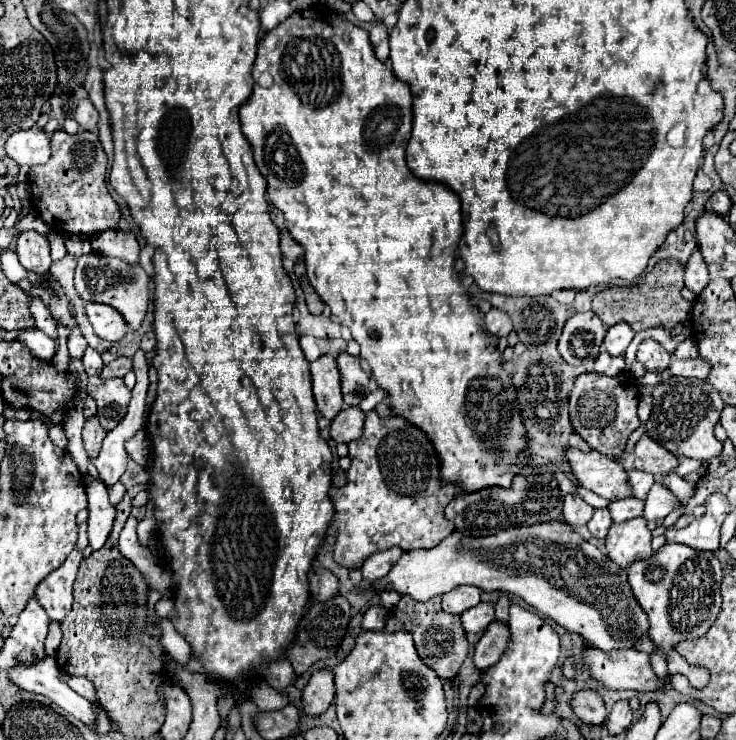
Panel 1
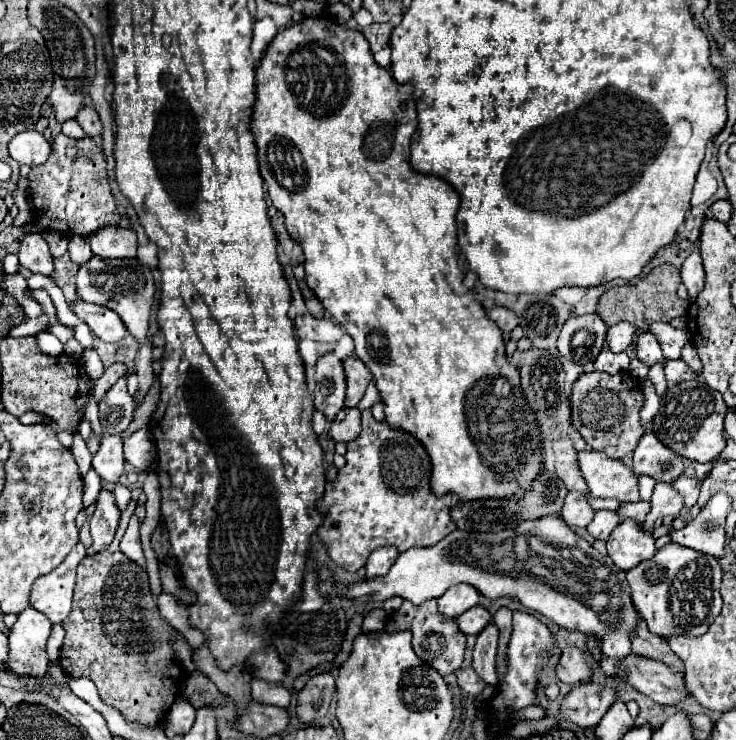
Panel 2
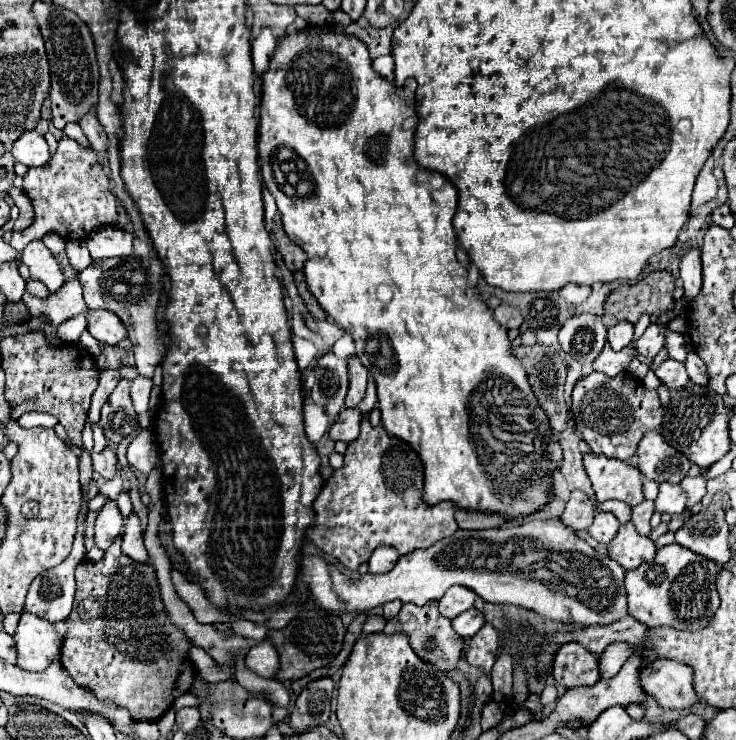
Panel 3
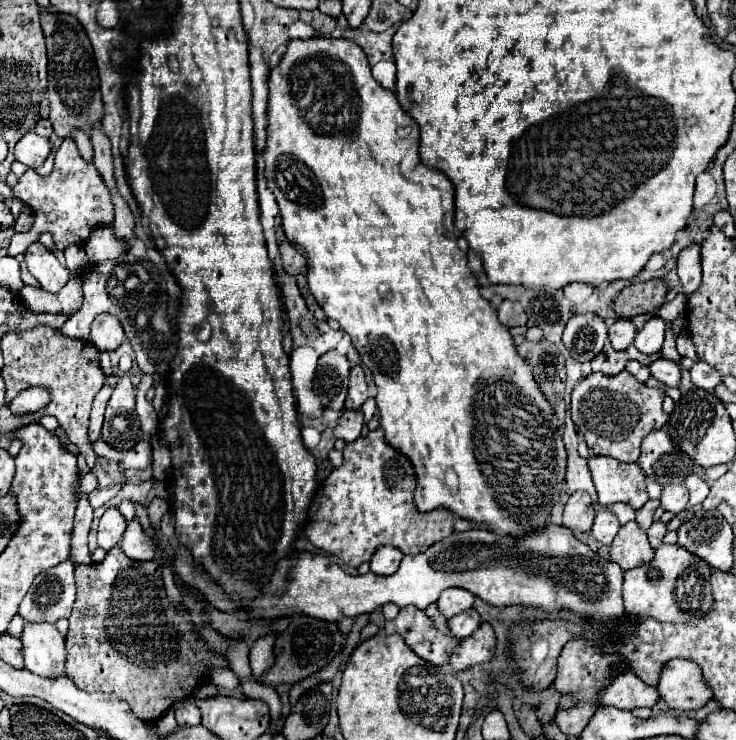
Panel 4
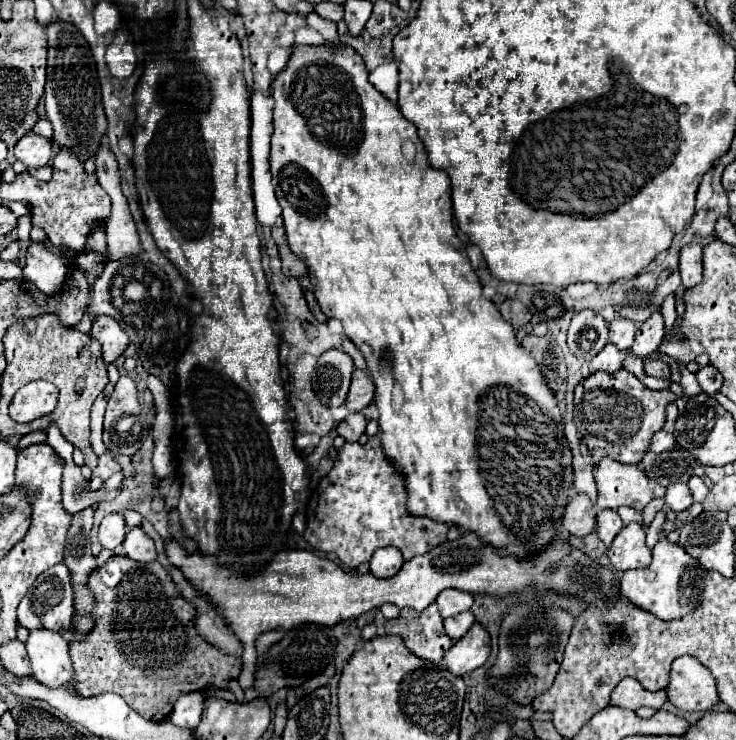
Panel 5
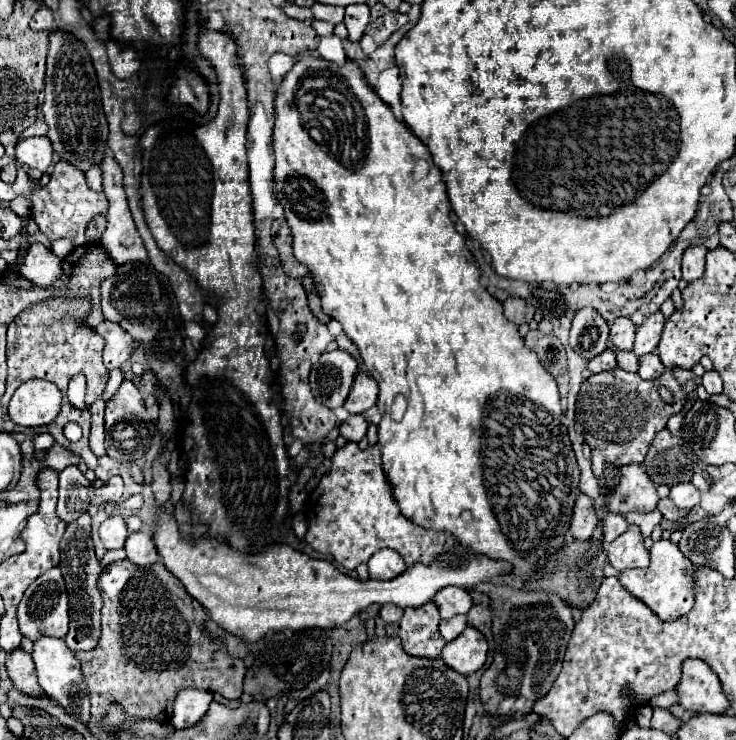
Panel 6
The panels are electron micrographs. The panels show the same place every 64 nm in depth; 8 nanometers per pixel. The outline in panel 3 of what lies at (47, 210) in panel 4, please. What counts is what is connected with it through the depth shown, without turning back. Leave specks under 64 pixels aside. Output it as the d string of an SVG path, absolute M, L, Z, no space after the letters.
M64 136L58 142L58 150L42 168L30 168L24 176L22 192L30 198L34 208L34 222L22 232L14 232L10 246L22 252L28 242L42 238L48 232L56 232L64 240L84 240L88 232L104 224L116 224L116 198L108 190L108 176L98 162L92 148L82 148L76 140Z

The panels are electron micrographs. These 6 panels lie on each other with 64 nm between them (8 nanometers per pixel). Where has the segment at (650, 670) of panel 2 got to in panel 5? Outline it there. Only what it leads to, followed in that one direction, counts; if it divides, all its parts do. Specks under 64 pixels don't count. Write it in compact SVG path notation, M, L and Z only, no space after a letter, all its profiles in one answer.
M680 656L674 660L666 692L670 702L680 710L706 712L720 702L716 678L692 656Z

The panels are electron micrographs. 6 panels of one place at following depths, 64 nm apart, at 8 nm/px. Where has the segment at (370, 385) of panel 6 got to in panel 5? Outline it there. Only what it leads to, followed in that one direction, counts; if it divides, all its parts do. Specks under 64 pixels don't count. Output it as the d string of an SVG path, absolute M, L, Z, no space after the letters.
M354 370L350 392L346 398L346 408L350 412L360 412L362 408L366 408L372 402L374 390L376 390L374 382L368 378L368 374L364 370Z

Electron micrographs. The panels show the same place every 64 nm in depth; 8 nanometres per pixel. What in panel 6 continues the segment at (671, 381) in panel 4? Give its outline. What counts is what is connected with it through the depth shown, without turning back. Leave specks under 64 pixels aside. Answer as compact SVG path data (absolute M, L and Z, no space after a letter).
M648 354L648 356L640 356L640 366L638 366L638 374L644 380L656 380L664 374L664 366L658 358L658 354Z

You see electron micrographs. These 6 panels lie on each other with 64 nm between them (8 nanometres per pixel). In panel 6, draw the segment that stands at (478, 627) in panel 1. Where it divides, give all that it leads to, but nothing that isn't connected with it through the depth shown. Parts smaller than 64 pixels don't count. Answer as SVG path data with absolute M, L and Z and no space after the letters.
M454 616L450 620L442 620L440 622L440 634L444 636L446 642L450 642L450 640L458 638L466 626L468 626L466 616Z

